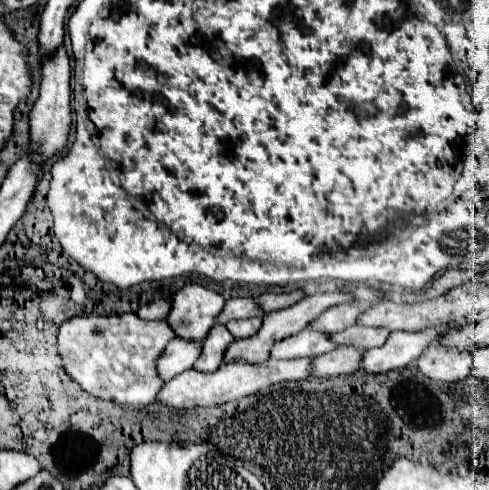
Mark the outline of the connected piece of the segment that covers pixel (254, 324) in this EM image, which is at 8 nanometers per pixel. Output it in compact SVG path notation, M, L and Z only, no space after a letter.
M252 317L252 319L240 319L240 321L232 321L228 323L228 331L232 331L234 339L246 339L246 337L252 337L256 335L258 327L260 327L262 319L260 317Z

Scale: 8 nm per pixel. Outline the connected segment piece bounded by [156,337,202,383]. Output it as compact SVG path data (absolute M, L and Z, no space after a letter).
M174 337L160 355L160 359L156 359L156 373L160 375L160 379L168 383L168 379L174 379L178 373L190 369L194 361L200 357L200 345L202 341L192 343Z

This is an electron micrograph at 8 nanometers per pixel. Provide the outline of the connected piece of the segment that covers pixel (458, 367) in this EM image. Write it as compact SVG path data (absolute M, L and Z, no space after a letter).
M434 345L424 351L418 359L418 369L432 381L454 383L468 379L472 375L472 355L452 353L446 349L436 349Z

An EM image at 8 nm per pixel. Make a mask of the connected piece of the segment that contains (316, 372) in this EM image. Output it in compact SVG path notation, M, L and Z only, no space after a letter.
M336 347L330 353L324 353L316 359L312 359L312 371L310 377L336 377L354 373L360 365L362 351L354 347Z

